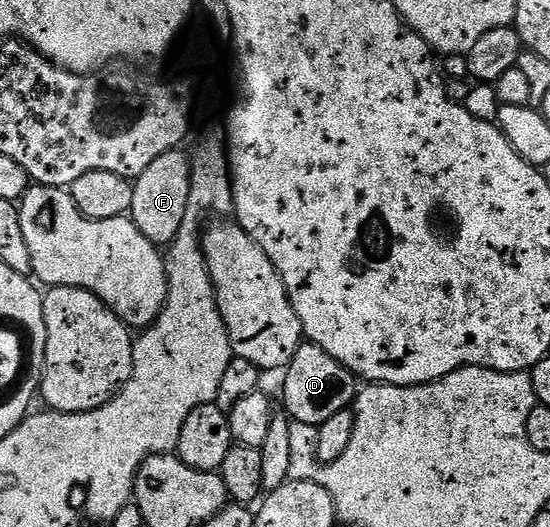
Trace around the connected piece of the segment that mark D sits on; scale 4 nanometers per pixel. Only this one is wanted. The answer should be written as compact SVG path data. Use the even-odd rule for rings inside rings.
M301 343L294 358L283 369L284 408L283 411L297 424L319 426L342 410L352 408L358 391L357 377L342 362L330 358L326 350L317 344Z

